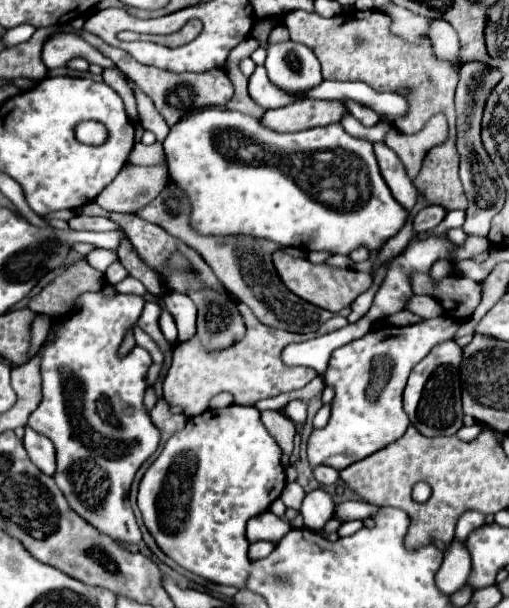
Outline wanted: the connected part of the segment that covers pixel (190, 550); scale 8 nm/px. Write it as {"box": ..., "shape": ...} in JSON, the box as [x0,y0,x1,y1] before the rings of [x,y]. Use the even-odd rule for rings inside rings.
{"box":[141,404,285,588],"shape":[[[231,404],[223,410],[205,410],[203,414],[199,416],[193,416],[189,418],[187,426],[177,432],[175,436],[169,438],[169,442],[165,444],[163,452],[159,454],[159,458],[149,466],[149,470],[145,472],[145,480],[141,480],[141,514],[143,514],[143,522],[147,526],[147,530],[151,532],[151,536],[155,538],[157,546],[169,556],[173,558],[179,566],[183,566],[185,570],[209,580],[209,582],[215,582],[215,584],[225,584],[225,586],[235,586],[235,588],[245,588],[245,582],[247,582],[247,576],[251,572],[251,562],[249,562],[249,556],[247,556],[247,548],[249,548],[249,542],[245,538],[245,524],[249,518],[265,512],[273,500],[277,500],[281,496],[285,488],[285,470],[281,466],[281,448],[277,444],[277,440],[267,432],[267,428],[263,426],[261,418],[259,418],[259,410],[255,406],[239,406],[239,404]],[[195,468],[195,480],[191,480],[191,488],[189,488],[189,470]]]}

